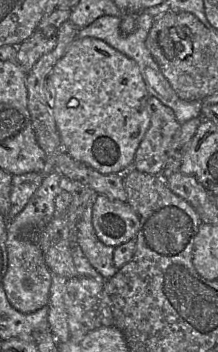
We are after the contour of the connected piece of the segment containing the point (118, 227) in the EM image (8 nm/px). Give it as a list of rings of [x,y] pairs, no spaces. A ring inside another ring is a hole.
[[[104,194],[94,202],[92,220],[99,240],[111,247],[134,238],[139,226],[139,216],[127,202]]]

